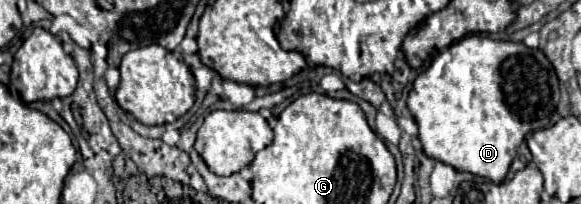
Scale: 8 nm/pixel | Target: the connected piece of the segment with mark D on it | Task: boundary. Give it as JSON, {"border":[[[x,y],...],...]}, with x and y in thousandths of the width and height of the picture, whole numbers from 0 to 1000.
{"border":[[[799,176],[761,245],[744,314],[723,353],[702,471],[702,529],[719,608],[719,676],[733,765],[781,814],[785,833],[809,843],[847,892],[864,892],[888,765],[902,667],[919,627],[940,627],[954,559],[950,451],[943,422],[947,294],[929,245],[916,245],[898,206],[847,196],[836,176]]]}

